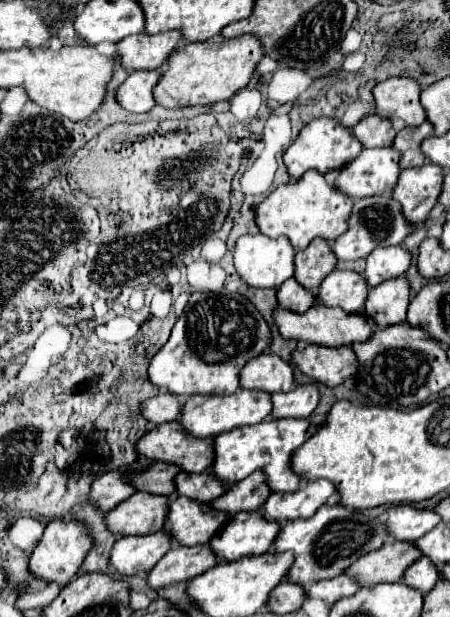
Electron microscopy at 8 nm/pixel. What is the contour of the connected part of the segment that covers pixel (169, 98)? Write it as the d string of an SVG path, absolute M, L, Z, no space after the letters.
M222 34L204 42L188 42L170 54L168 70L164 70L158 86L154 88L156 102L164 108L174 106L202 106L220 100L230 100L238 90L248 86L258 62L264 58L262 42L254 34L238 38L224 38Z

